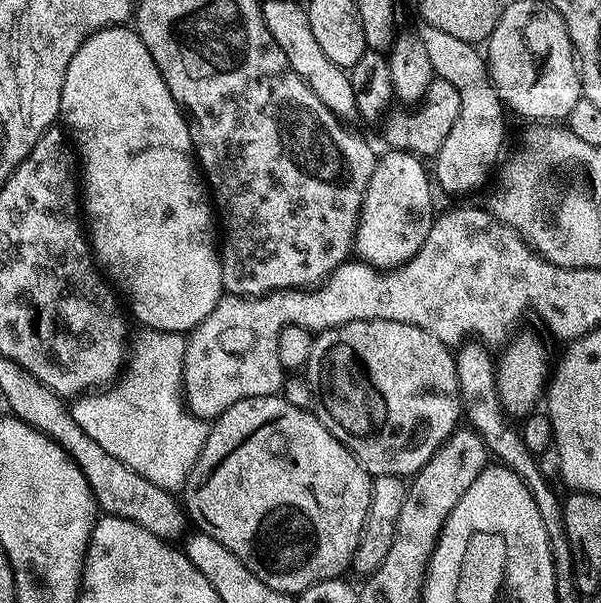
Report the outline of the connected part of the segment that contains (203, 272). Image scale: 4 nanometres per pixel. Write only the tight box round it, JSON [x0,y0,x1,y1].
[59,25,225,332]

